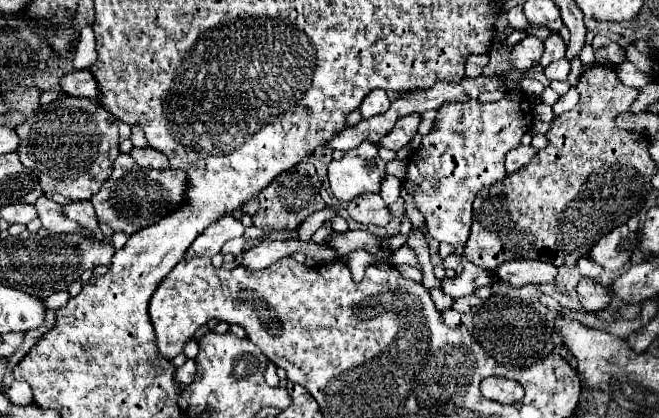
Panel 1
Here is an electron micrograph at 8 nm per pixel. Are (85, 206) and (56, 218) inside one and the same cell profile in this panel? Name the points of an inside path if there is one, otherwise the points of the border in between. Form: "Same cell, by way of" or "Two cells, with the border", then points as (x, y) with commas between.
Two cells, with the border (64, 206), (64, 213), (66, 213), (66, 217), (69, 217), (71, 220), (76, 221), (76, 223), (82, 225), (82, 227), (86, 228), (89, 232)

